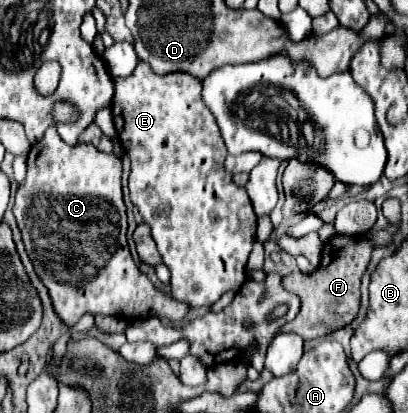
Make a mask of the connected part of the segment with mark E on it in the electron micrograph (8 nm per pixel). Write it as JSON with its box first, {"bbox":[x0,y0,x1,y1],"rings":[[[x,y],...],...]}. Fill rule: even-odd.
{"bbox":[114,61,256,308],"rings":[[[140,61],[130,77],[114,81],[114,89],[114,125],[122,149],[132,161],[130,199],[138,207],[144,223],[152,227],[152,239],[172,273],[172,297],[192,308],[210,306],[226,291],[244,285],[246,261],[256,241],[256,215],[246,197],[246,189],[234,185],[230,173],[224,171],[228,151],[214,115],[208,113],[202,101],[202,83],[188,73],[156,75]]]}

